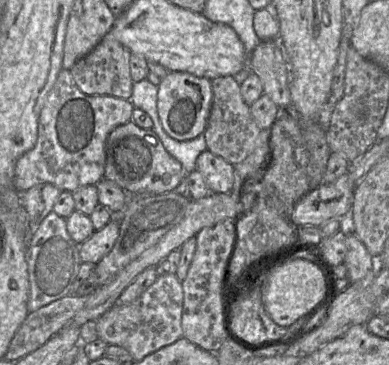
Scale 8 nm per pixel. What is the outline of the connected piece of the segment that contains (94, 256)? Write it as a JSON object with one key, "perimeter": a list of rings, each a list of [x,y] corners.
{"perimeter":[[[112,218],[103,228],[94,233],[79,246],[82,262],[96,264],[113,247],[119,234],[119,221]]]}

